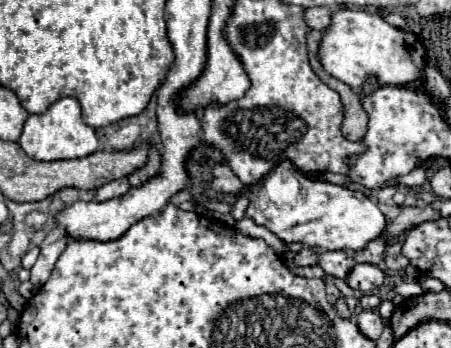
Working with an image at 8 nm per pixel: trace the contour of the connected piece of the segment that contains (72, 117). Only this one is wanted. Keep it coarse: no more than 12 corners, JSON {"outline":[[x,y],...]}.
{"outline":[[76,98],[28,116],[20,146],[32,160],[98,150]]}

